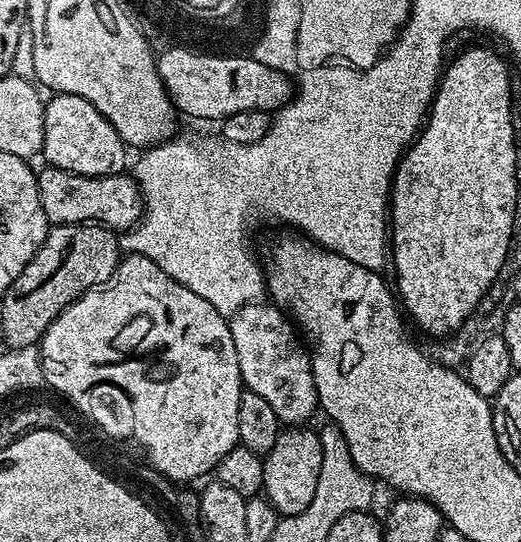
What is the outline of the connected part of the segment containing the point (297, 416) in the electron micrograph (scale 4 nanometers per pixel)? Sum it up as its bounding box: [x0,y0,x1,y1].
[229,300,319,428]

